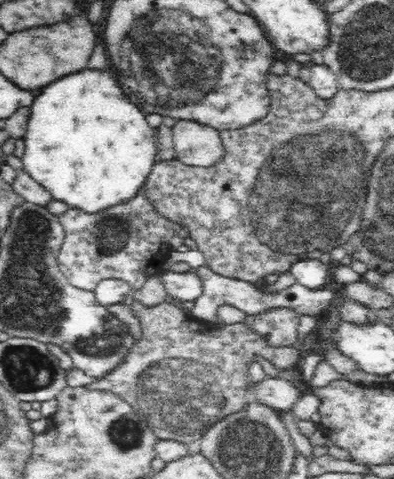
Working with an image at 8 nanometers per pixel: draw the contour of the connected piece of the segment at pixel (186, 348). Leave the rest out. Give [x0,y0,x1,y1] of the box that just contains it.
[88,300,319,445]

